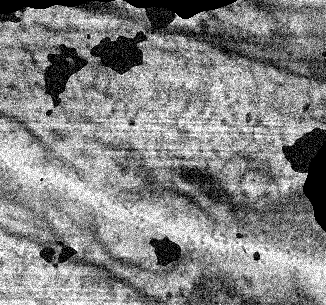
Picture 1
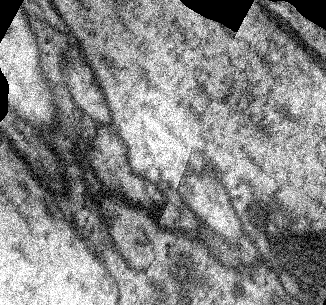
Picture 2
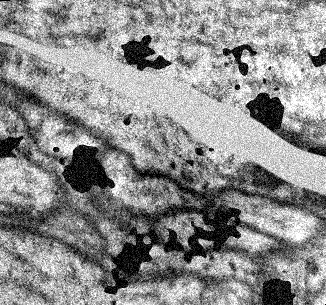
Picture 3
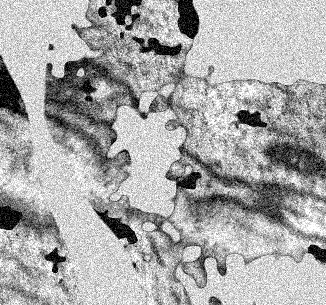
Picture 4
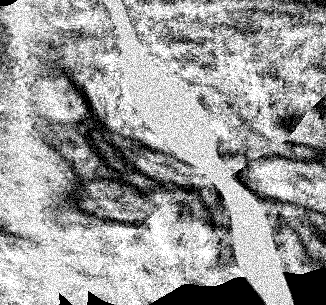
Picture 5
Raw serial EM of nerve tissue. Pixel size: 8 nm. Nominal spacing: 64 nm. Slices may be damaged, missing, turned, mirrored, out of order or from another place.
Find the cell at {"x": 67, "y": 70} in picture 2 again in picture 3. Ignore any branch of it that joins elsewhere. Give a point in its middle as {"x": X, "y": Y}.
{"x": 55, "y": 135}

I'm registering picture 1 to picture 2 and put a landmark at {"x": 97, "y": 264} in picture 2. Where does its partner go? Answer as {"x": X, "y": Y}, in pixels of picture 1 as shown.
{"x": 136, "y": 289}

